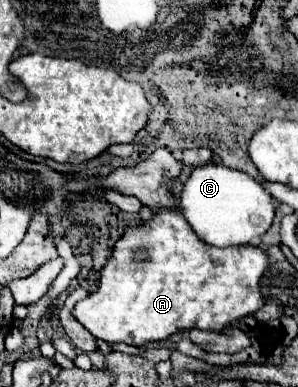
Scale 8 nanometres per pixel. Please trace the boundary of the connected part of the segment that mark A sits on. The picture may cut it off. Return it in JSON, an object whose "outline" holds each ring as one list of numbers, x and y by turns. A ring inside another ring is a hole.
{"outline":[[162,208,152,214,148,222,140,222,124,230,122,238,116,242,112,258,100,272,100,288,86,300,78,302,72,314,92,336,104,342,124,342,132,346,164,340,182,328,222,330,234,320,254,314,258,308,262,308,264,300,260,296,260,278,268,266,270,258,260,246,210,246,200,242,182,210],[142,254,148,254,148,260,142,260]]}

